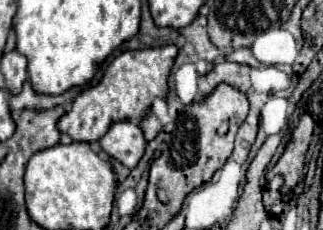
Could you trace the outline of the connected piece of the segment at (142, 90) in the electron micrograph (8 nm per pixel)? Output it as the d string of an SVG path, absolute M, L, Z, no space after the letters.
M174 45L158 47L158 49L138 49L138 51L124 51L120 53L106 69L102 81L98 85L82 91L74 101L72 109L66 111L56 127L62 133L68 133L74 141L88 141L96 143L112 123L132 119L140 121L146 111L150 109L156 97L166 97L168 91L168 73L172 63L178 55Z

